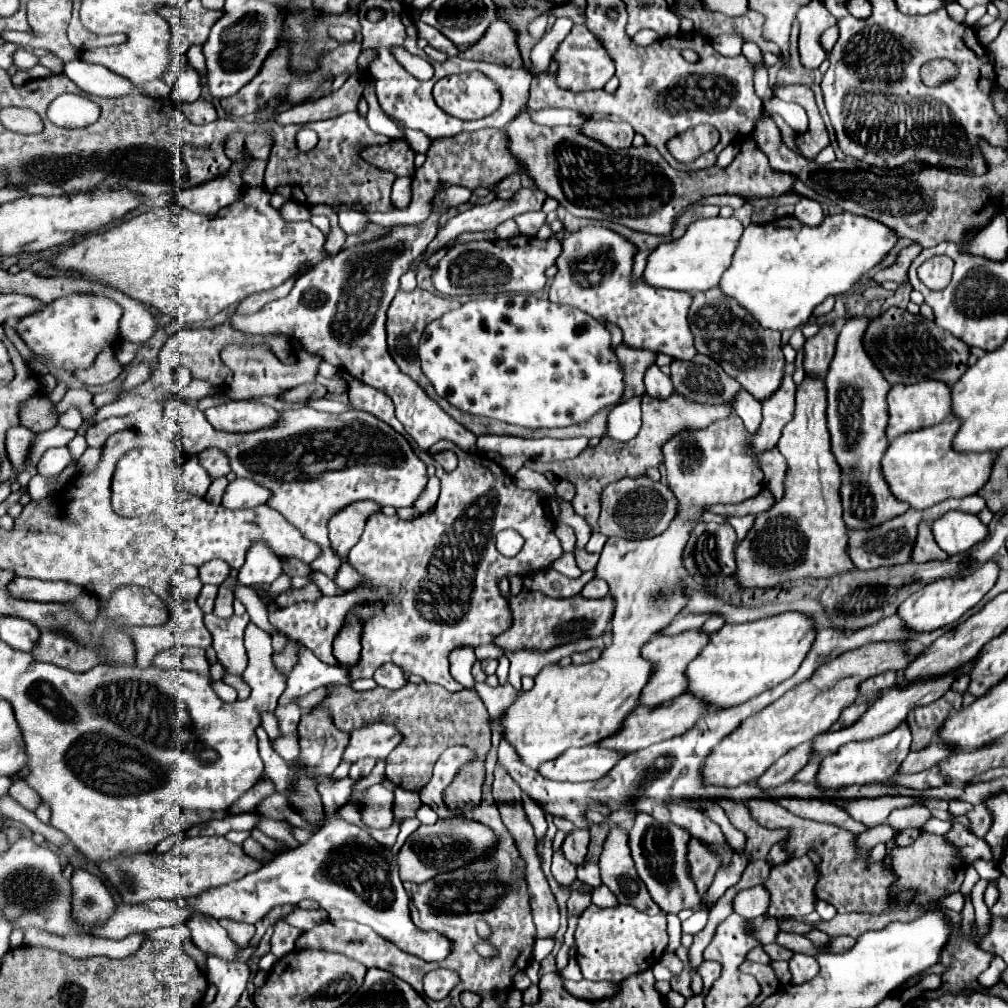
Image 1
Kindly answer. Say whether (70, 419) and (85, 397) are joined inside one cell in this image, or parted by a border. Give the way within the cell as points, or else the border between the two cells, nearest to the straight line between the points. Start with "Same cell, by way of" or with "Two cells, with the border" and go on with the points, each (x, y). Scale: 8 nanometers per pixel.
Two cells, with the border (58, 417), (61, 417), (68, 410), (77, 409), (78, 413), (81, 413), (81, 416), (84, 418), (85, 422)

